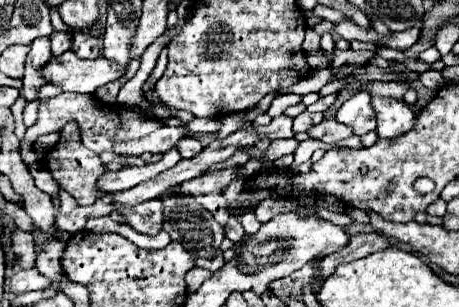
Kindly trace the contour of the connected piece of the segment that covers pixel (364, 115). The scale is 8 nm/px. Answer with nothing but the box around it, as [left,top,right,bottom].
[337,92,375,136]

